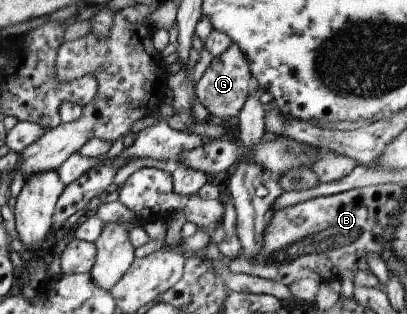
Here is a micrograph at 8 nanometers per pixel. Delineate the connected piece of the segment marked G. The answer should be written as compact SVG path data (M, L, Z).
M232 43L222 55L214 57L201 79L195 83L197 85L195 94L208 109L209 118L216 116L222 119L232 119L232 117L238 117L238 113L244 107L251 81L250 63L246 55L238 49L238 45Z

